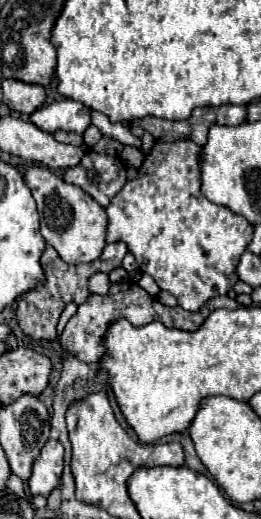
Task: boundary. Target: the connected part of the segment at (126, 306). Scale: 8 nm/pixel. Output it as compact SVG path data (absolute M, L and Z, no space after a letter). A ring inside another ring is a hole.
M120 282L120 284L112 284L110 292L106 296L100 294L92 294L82 306L78 306L78 312L68 320L64 332L60 334L60 344L64 346L64 350L68 350L72 356L76 356L78 360L92 364L98 362L100 356L104 354L104 344L102 338L106 334L106 328L116 322L118 318L126 318L130 324L134 326L144 326L148 322L162 322L168 328L180 328L180 330L196 330L202 326L202 322L208 318L210 312L224 308L224 300L228 302L230 296L214 296L212 300L208 300L198 312L184 312L180 306L168 308L164 304L158 302L158 298L150 296L144 288L140 288L134 282Z

